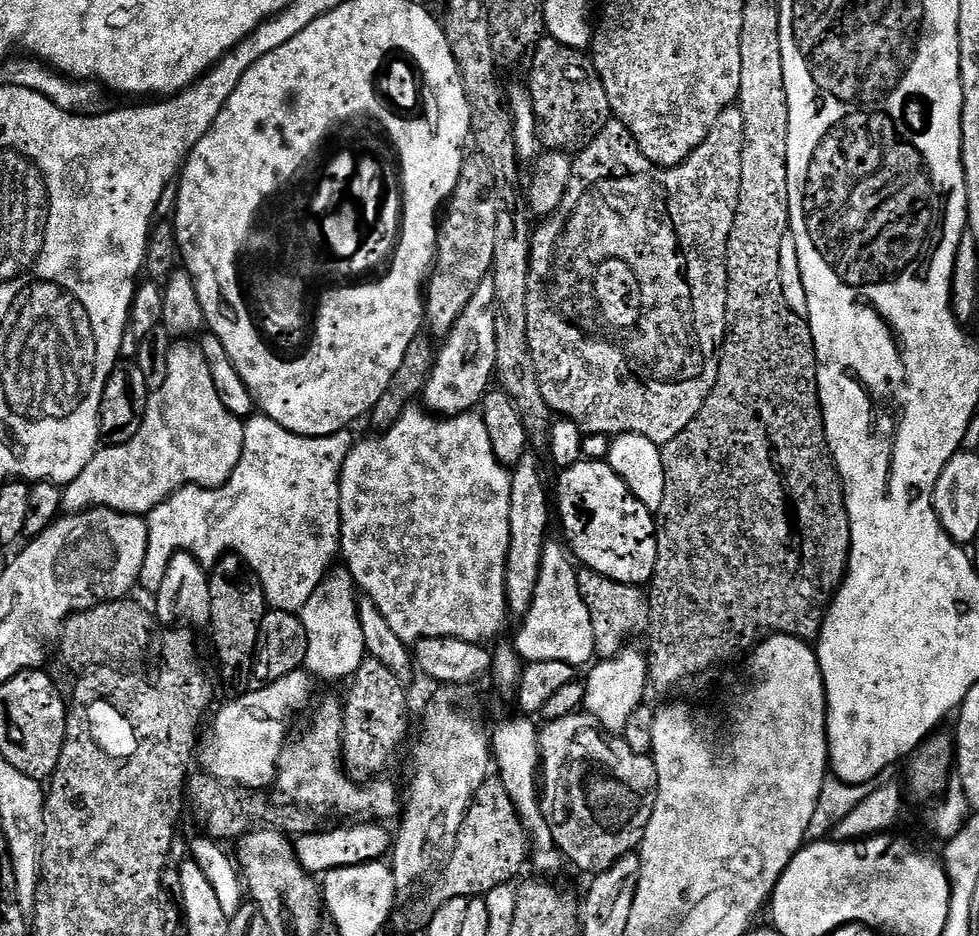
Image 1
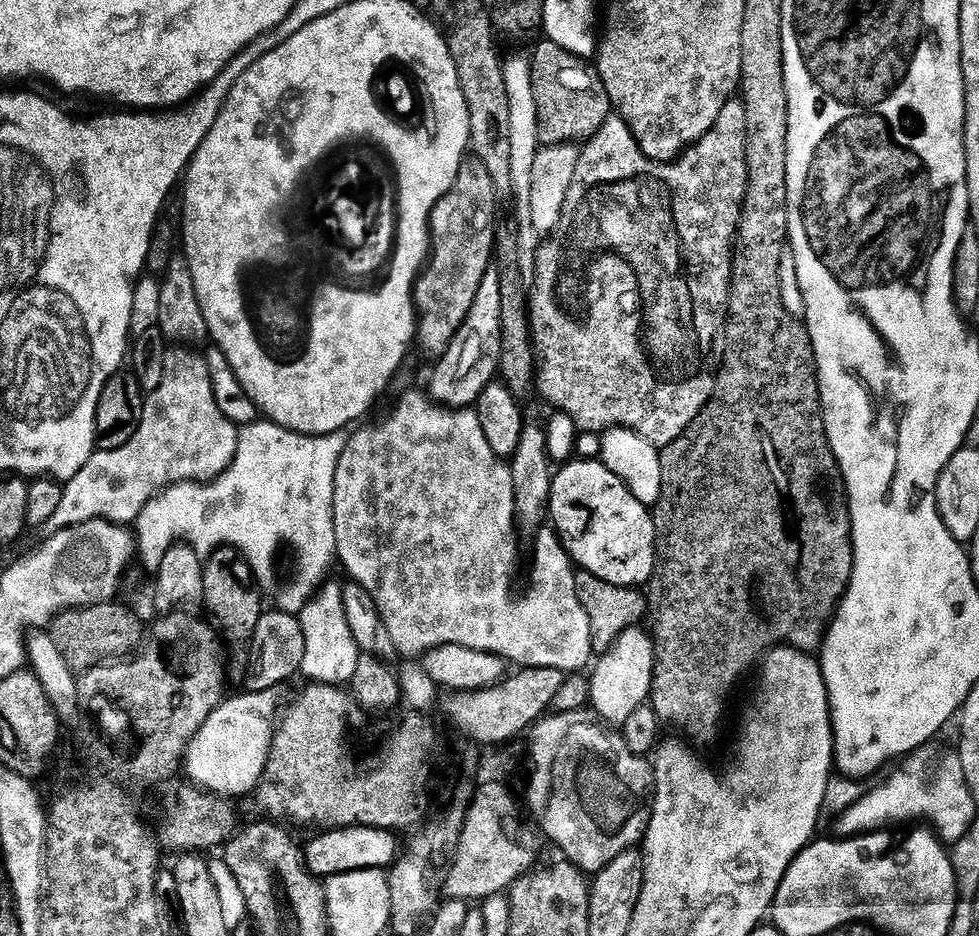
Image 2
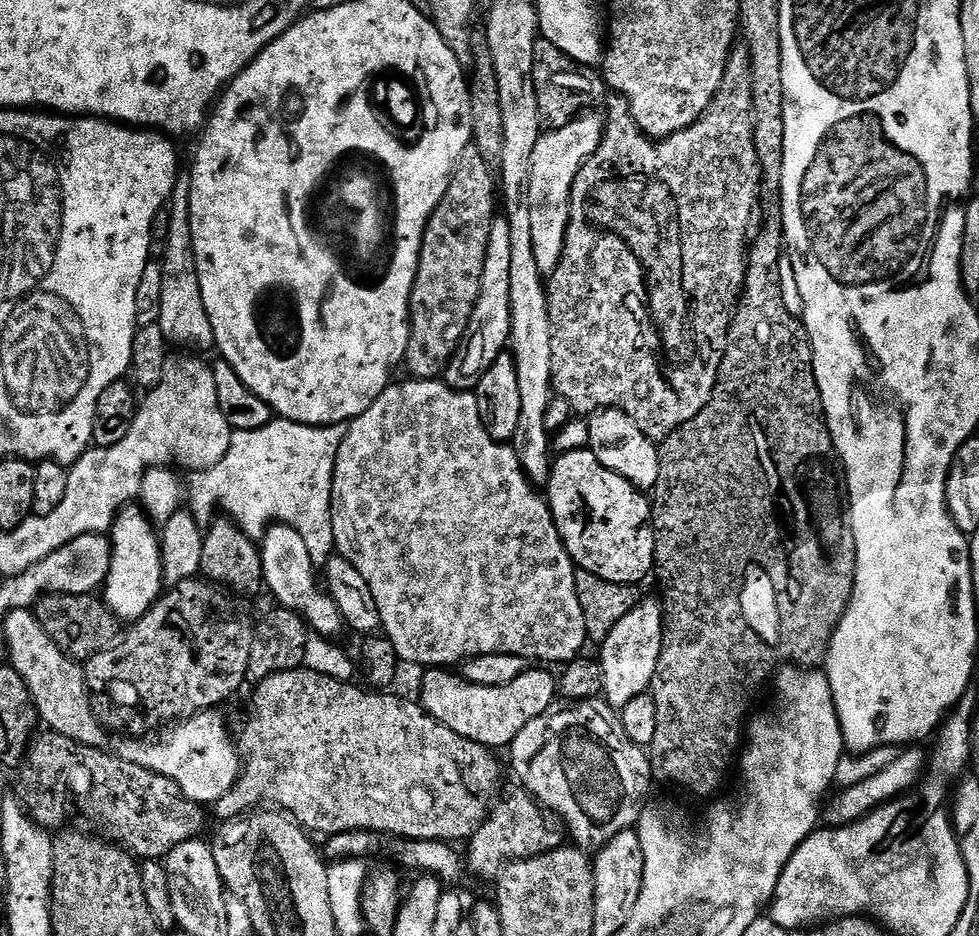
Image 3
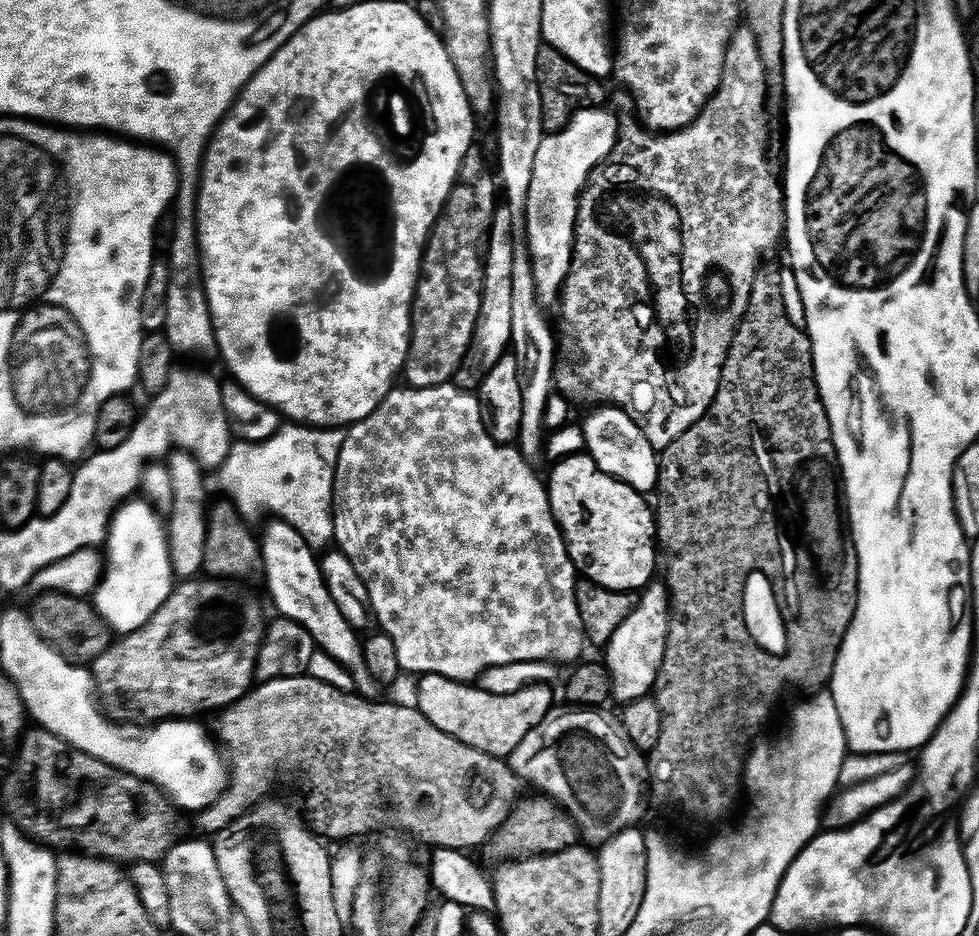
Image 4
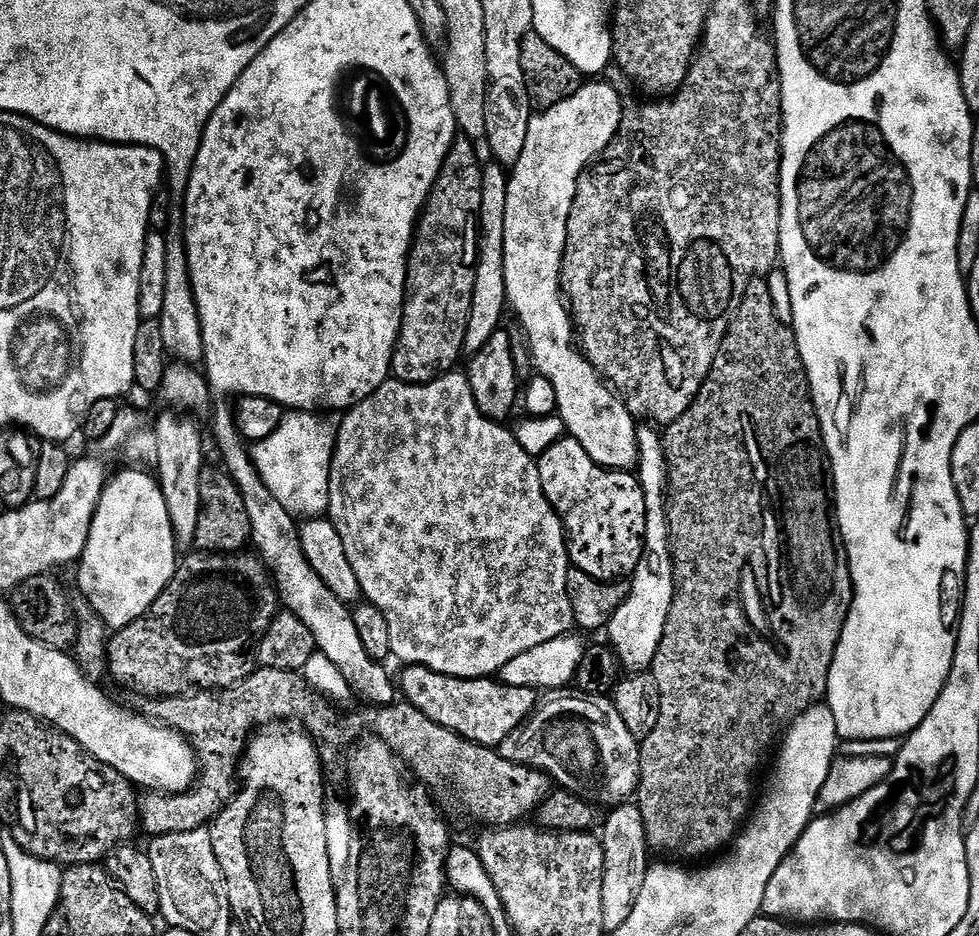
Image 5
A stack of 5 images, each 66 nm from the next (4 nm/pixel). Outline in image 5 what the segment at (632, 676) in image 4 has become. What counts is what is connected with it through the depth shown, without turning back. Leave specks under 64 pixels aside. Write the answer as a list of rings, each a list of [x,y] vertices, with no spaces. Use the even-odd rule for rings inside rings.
[[[644,427],[637,431],[640,444],[640,463],[638,465],[638,479],[646,494],[646,500],[650,503],[648,507],[647,522],[650,528],[650,539],[646,543],[646,549],[641,562],[639,562],[634,579],[631,581],[630,591],[625,601],[620,604],[620,608],[612,615],[612,620],[608,623],[606,635],[612,639],[615,655],[618,657],[619,663],[624,664],[633,673],[643,673],[645,670],[651,669],[654,658],[660,649],[662,638],[666,634],[668,620],[672,616],[672,603],[676,600],[676,590],[678,587],[678,577],[676,574],[674,546],[671,542],[669,533],[665,526],[667,525],[667,509],[665,508],[665,500],[668,485],[670,482],[670,467],[667,459],[667,449],[663,437],[656,431]]]

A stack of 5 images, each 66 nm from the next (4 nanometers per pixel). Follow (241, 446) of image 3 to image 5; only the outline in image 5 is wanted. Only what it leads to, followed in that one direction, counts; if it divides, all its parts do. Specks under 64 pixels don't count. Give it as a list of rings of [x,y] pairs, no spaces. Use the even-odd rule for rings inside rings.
[[[293,411],[285,415],[272,436],[251,449],[252,461],[269,488],[273,499],[296,518],[320,518],[334,500],[334,461],[338,428],[328,420],[319,420],[311,412]]]

